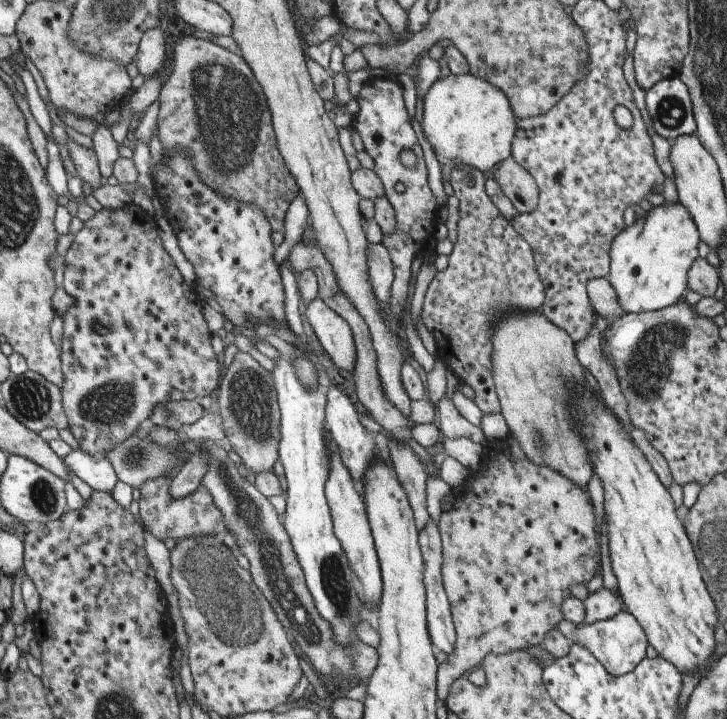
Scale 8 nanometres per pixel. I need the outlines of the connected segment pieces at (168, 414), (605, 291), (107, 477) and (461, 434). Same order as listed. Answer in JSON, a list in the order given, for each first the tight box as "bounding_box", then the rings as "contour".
[{"bounding_box":[149,400,206,431],"contour":[[[180,400],[180,402],[156,404],[149,419],[156,426],[166,426],[166,428],[174,428],[177,431],[184,425],[198,422],[205,413],[206,410],[199,400]]]},{"bounding_box":[586,278,628,323],"contour":[[[607,278],[590,279],[590,282],[586,284],[586,288],[592,308],[598,316],[606,318],[609,323],[618,320],[618,318],[624,318],[628,314],[618,304],[616,291]]]},{"bounding_box":[64,449,118,492],"contour":[[[78,449],[72,450],[64,458],[64,464],[93,490],[111,492],[118,482],[118,476],[108,458],[95,458]]]},{"bounding_box":[436,397,487,444],"contour":[[[442,397],[436,409],[438,412],[437,425],[442,437],[452,440],[468,438],[479,444],[487,440],[482,428],[472,424],[460,414],[454,402],[452,402],[452,398]]]}]

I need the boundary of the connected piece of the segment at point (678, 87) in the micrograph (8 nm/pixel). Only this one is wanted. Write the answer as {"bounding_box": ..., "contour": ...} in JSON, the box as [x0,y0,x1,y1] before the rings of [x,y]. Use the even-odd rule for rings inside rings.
{"bounding_box":[645,78,696,142],"contour":[[[667,78],[654,84],[646,91],[645,103],[655,133],[666,140],[671,142],[678,136],[696,134],[692,100],[680,78]]]}

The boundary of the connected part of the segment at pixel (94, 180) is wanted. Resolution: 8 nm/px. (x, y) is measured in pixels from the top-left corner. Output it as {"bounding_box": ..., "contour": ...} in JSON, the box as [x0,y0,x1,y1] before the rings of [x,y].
{"bounding_box":[66,139,102,192],"contour":[[[72,139],[68,142],[66,150],[68,150],[68,154],[70,154],[72,162],[74,162],[77,176],[84,180],[84,182],[89,183],[92,192],[96,188],[100,188],[102,186],[102,176],[95,150],[86,148],[86,146],[80,146],[80,144],[77,144]]]}

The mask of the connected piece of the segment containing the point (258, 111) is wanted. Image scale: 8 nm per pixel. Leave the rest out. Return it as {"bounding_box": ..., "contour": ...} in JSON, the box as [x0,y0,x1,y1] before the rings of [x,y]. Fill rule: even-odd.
{"bounding_box":[157,35,299,233],"contour":[[[192,35],[179,39],[173,53],[174,70],[157,99],[160,102],[157,133],[163,146],[164,162],[168,162],[172,152],[182,148],[194,160],[194,170],[204,184],[214,188],[220,196],[262,208],[268,216],[272,232],[277,230],[283,233],[288,207],[296,198],[299,186],[284,164],[264,91],[252,69],[242,55]]]}

